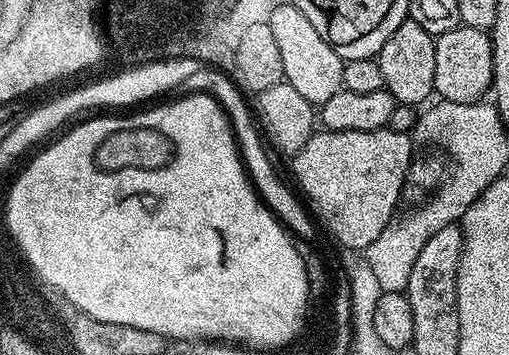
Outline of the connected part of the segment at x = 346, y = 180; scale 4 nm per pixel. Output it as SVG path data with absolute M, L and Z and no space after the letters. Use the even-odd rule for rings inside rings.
M389 126L380 127L379 129L371 129L370 131L326 131L324 129L314 130L313 136L307 141L307 145L303 145L303 149L299 149L299 153L292 156L293 175L297 178L296 186L301 186L300 194L307 200L308 206L311 208L312 214L338 239L340 246L349 246L359 252L364 252L376 238L383 233L384 229L395 216L398 214L397 202L402 202L403 192L405 189L405 175L409 171L409 164L415 158L415 142L412 134L407 131L392 131Z

